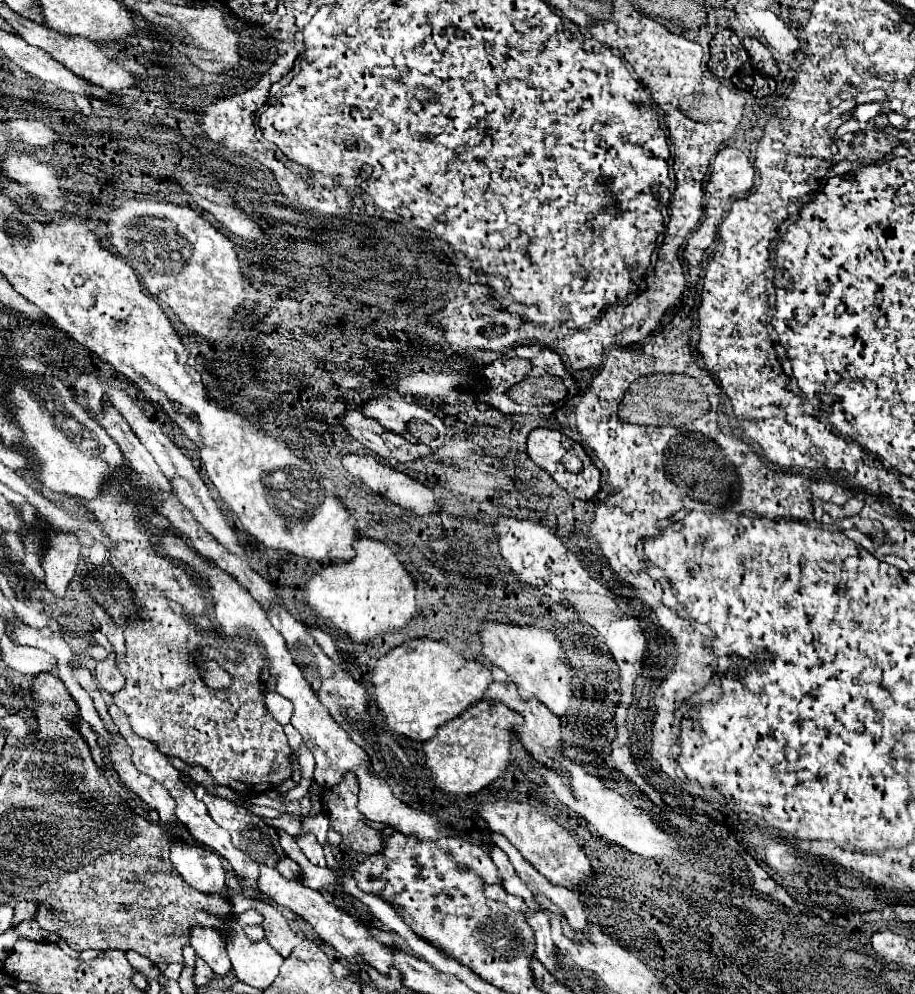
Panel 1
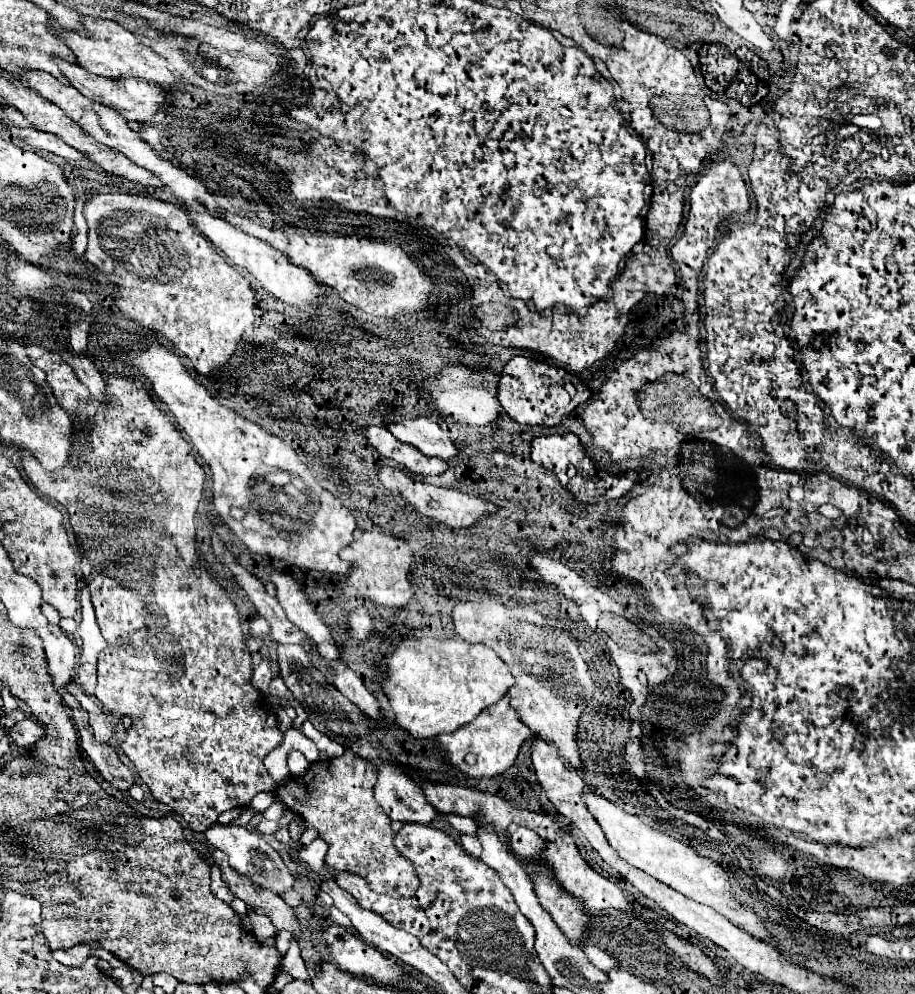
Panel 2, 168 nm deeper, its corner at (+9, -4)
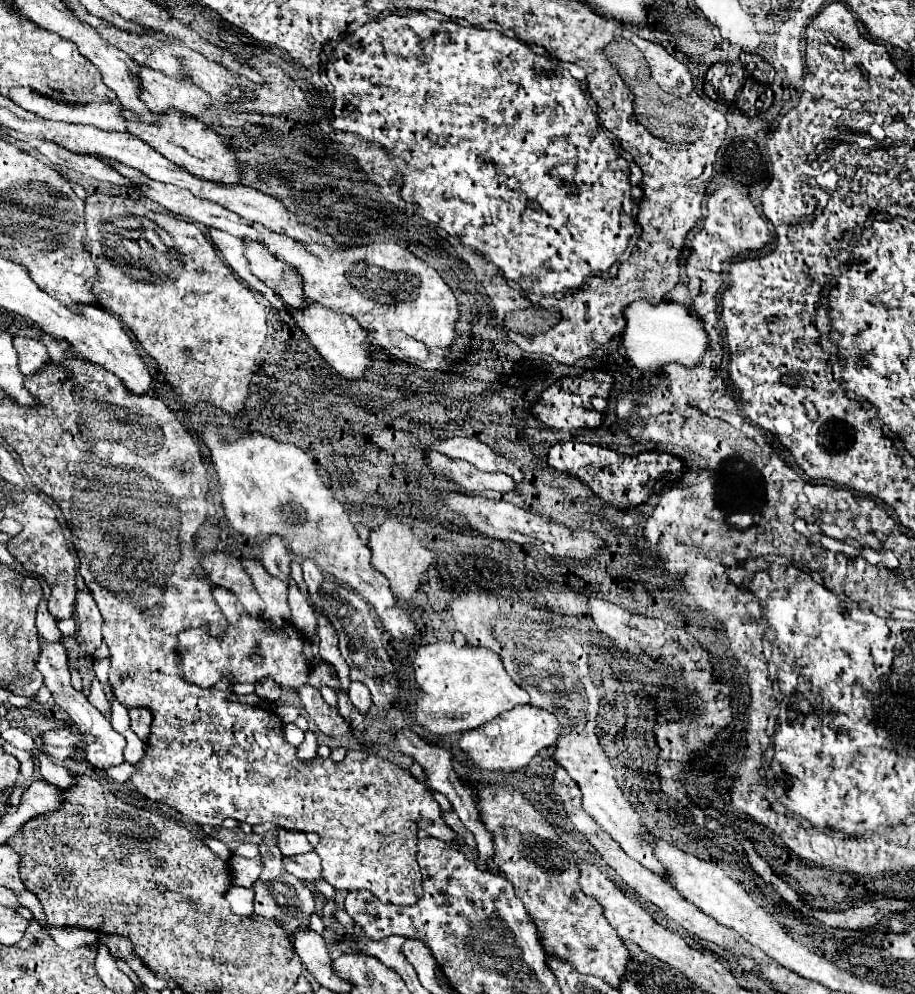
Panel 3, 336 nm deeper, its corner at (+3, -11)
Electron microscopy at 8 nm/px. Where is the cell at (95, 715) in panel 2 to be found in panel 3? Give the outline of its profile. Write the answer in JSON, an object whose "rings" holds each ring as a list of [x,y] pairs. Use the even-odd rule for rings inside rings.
{"rings":[[[39,638],[39,642],[41,642],[41,658],[39,658],[39,662],[37,662],[37,668],[41,670],[44,685],[51,692],[55,704],[61,706],[61,708],[69,714],[69,718],[79,726],[79,732],[81,732],[81,734],[87,734],[87,736],[93,736],[93,738],[95,738],[95,742],[85,748],[87,760],[89,760],[95,768],[105,768],[105,766],[113,766],[113,764],[125,762],[125,760],[123,760],[125,738],[123,738],[119,732],[115,732],[115,728],[111,726],[109,718],[103,716],[103,714],[87,700],[87,696],[85,696],[83,692],[75,690],[71,685],[65,646],[63,646],[61,642],[53,642],[53,644],[51,644],[51,642],[43,642],[41,638]]]}

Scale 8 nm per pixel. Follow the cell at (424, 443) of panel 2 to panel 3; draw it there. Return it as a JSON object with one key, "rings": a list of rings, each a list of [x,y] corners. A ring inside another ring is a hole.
{"rings":[[[435,438],[429,446],[431,450],[437,450],[453,460],[465,460],[479,468],[481,472],[503,472],[511,476],[515,482],[521,482],[525,476],[523,472],[509,462],[507,458],[495,454],[487,444],[477,442],[473,438]]]}

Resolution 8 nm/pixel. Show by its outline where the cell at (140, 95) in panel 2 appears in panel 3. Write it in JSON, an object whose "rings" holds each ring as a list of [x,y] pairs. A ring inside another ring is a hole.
{"rings":[[[121,106],[121,118],[127,122],[127,130],[131,136],[141,138],[153,150],[157,150],[171,162],[177,162],[191,174],[201,176],[205,180],[223,182],[223,184],[239,184],[241,182],[241,174],[237,168],[237,156],[227,148],[225,140],[217,132],[209,130],[201,120],[181,114],[177,110],[167,110],[163,114],[157,114],[151,124],[145,124],[137,118],[135,112],[131,112],[123,106]]]}

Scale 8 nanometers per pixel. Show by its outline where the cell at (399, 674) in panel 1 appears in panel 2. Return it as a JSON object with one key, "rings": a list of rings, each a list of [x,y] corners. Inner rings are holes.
{"rings":[[[431,635],[407,637],[389,657],[383,691],[397,717],[397,723],[413,737],[425,739],[453,733],[473,721],[483,709],[495,705],[513,687],[509,667],[485,645],[471,645],[461,639],[439,639]]]}

